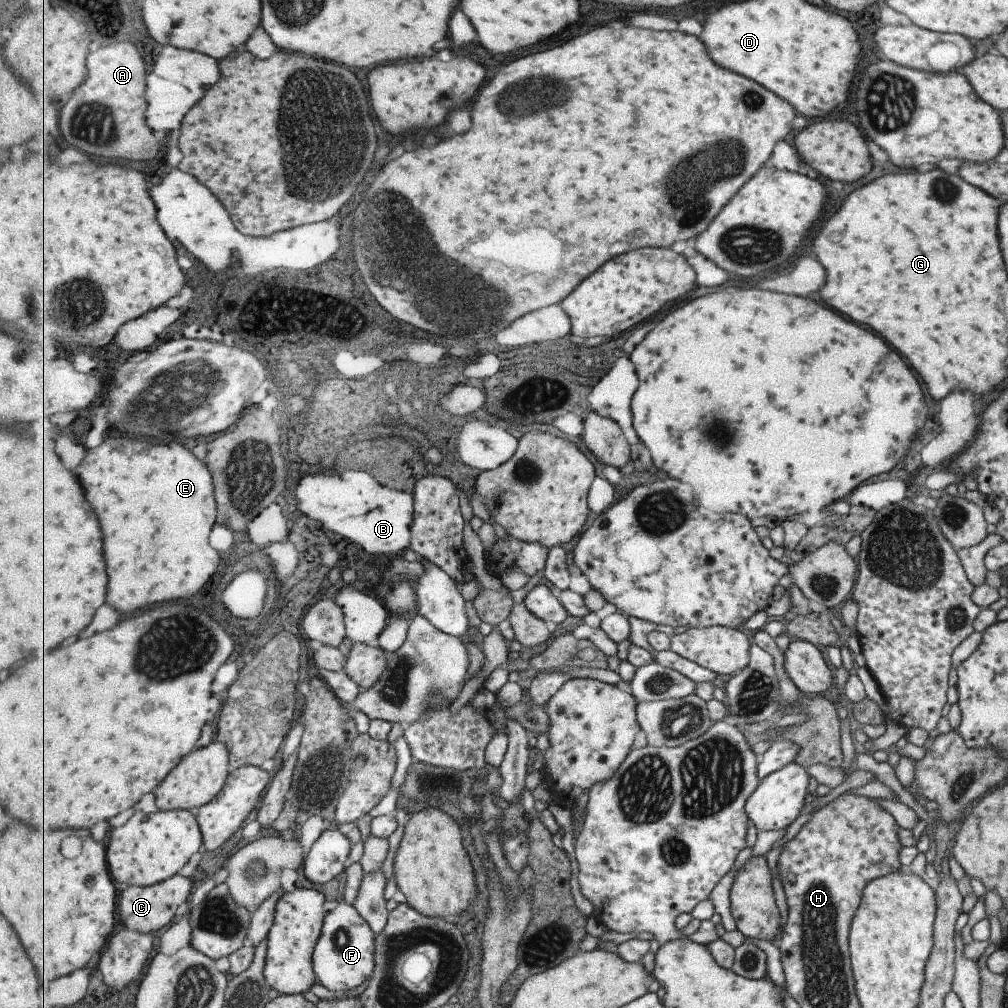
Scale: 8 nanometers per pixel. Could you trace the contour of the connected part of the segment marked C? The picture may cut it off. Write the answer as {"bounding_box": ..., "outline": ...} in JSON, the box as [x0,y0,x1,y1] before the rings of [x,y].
{"bounding_box":[120,875,195,933],"outline":[[[175,875],[166,881],[150,887],[127,887],[121,895],[120,915],[122,925],[140,933],[159,932],[165,926],[169,926],[179,910],[181,904],[187,903],[187,900],[194,899],[191,894],[193,883],[195,880],[184,877],[183,875]]]}

